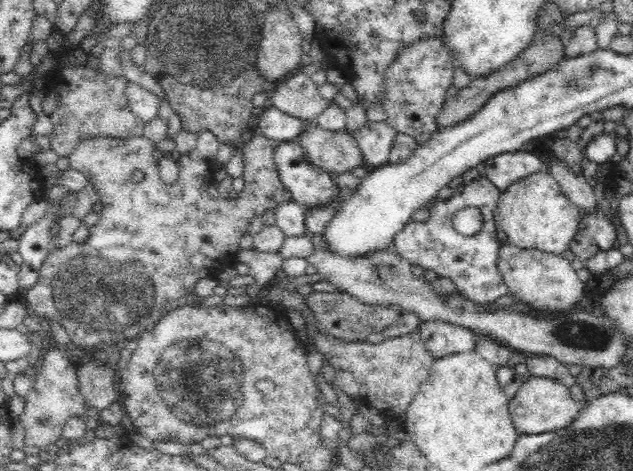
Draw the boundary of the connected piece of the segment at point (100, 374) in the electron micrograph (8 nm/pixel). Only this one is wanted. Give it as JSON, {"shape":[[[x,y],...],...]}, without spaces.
{"shape":[[[83,360],[83,366],[77,371],[77,379],[80,382],[81,395],[86,399],[86,404],[96,407],[99,411],[115,404],[119,397],[117,386],[113,377],[115,368],[95,364],[95,361]]]}

